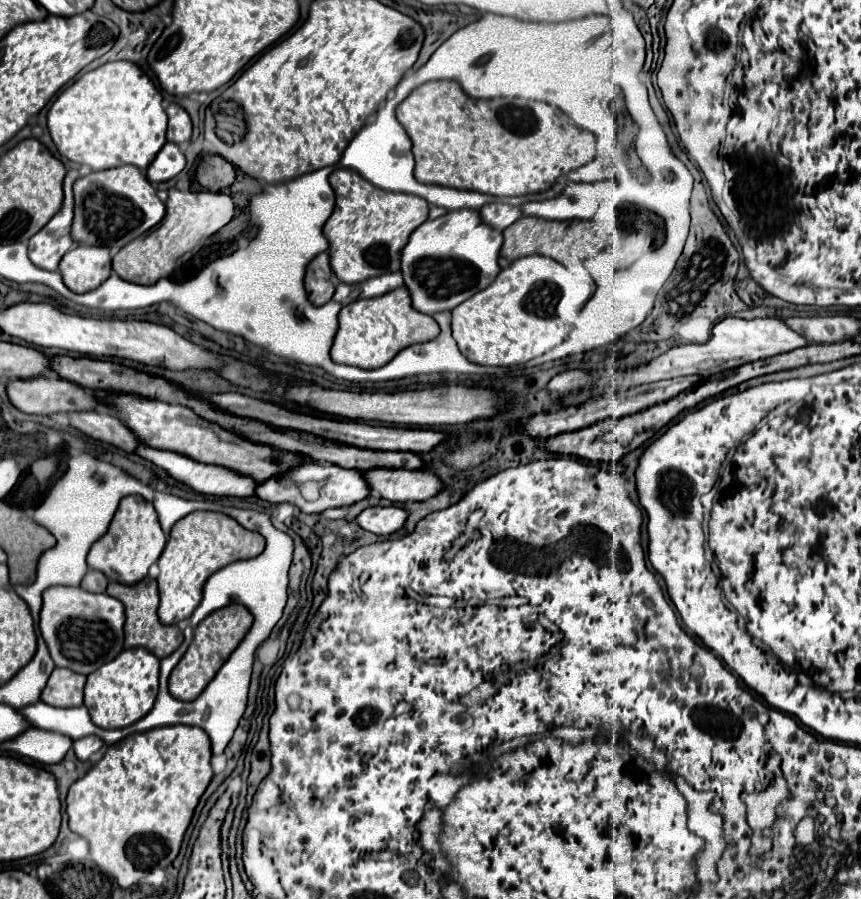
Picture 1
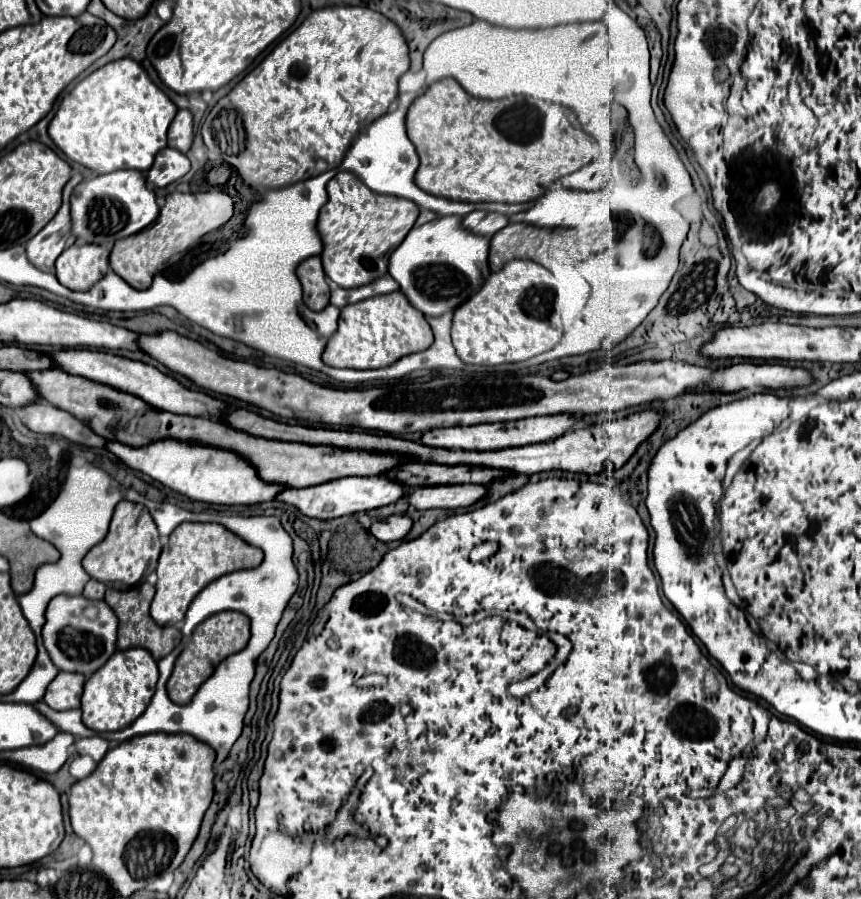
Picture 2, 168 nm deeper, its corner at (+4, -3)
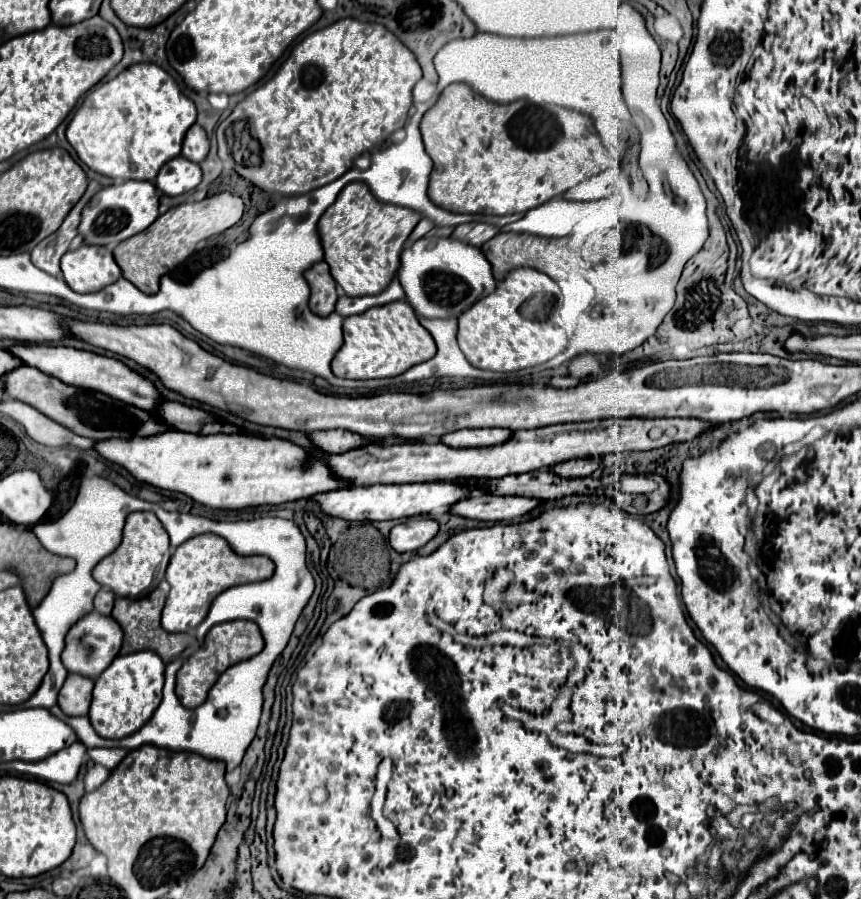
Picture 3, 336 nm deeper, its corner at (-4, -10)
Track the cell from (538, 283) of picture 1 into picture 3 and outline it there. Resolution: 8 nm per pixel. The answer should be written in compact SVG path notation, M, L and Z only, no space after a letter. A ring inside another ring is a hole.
M515 268L497 290L475 302L459 316L457 342L469 364L481 370L517 372L543 364L565 350L569 334L551 318L557 308L559 286L535 268Z

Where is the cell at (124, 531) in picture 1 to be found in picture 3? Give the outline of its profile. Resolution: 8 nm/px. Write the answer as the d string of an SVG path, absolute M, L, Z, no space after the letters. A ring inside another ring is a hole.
M131 512L123 528L123 542L93 568L93 578L117 596L135 598L157 580L159 570L165 572L169 556L169 536L157 516L153 512Z

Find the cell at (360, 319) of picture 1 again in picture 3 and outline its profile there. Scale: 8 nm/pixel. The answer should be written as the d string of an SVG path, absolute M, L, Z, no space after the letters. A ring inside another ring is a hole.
M405 300L369 308L357 316L347 316L343 322L343 336L345 342L331 362L333 374L341 378L399 376L411 366L433 358L437 350L433 336L419 324L415 310Z

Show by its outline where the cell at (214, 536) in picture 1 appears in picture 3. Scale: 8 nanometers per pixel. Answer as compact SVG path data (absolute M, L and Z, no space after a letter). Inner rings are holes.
M217 534L193 536L185 540L181 546L177 546L167 566L167 582L171 584L171 590L163 608L161 626L167 632L193 632L205 618L217 594L237 584L267 580L269 576L273 576L273 570L275 566L271 562L271 572L269 572L267 556L239 556L237 552L231 550L227 540Z

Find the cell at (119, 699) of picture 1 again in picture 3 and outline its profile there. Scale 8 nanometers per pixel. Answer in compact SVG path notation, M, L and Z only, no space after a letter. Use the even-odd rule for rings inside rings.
M143 650L129 656L117 656L95 682L93 702L89 708L89 720L95 732L101 738L125 738L137 732L161 704L163 672L163 660L151 650Z

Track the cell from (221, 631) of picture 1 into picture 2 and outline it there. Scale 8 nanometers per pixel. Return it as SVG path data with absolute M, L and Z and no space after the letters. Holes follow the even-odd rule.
M223 611L217 613L209 619L205 619L191 635L189 645L181 651L181 655L177 657L175 665L173 665L173 673L167 681L167 693L171 697L171 701L185 705L191 701L191 697L197 693L197 689L201 687L201 683L205 679L211 677L213 669L229 655L241 651L247 643L249 643L249 619L243 613L237 611Z

